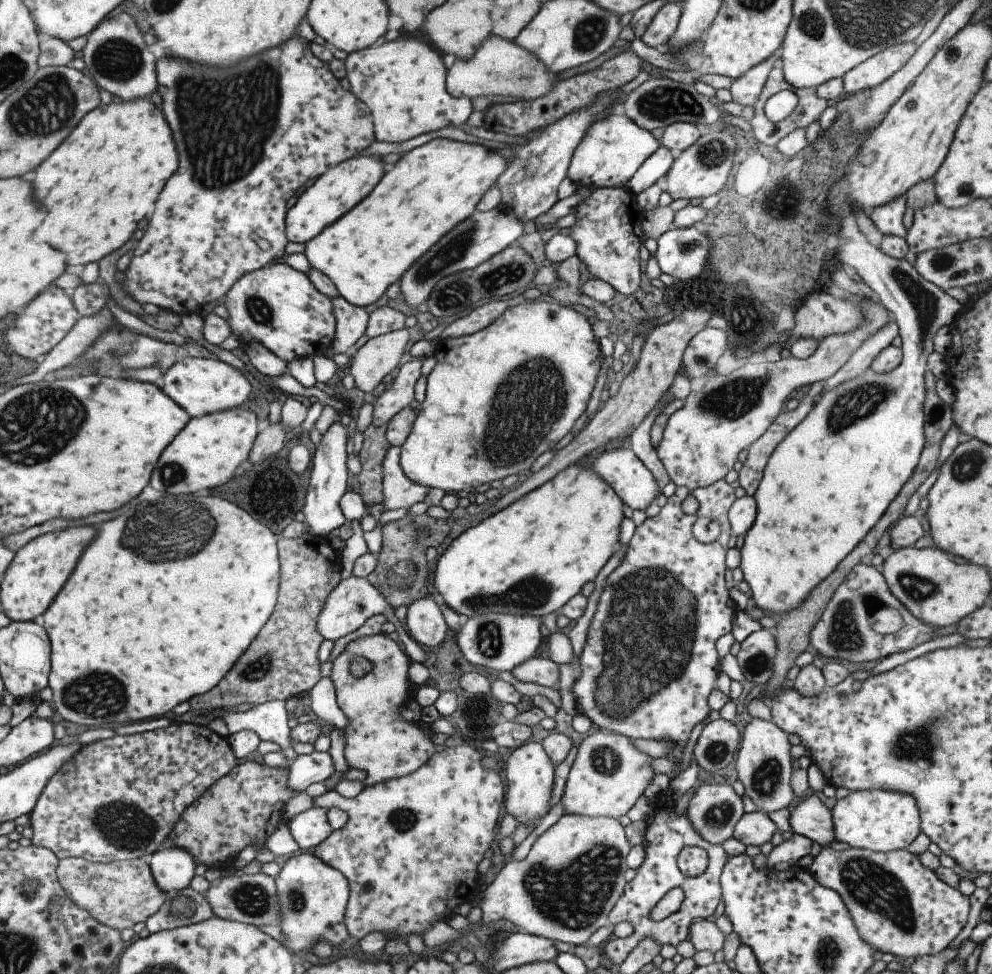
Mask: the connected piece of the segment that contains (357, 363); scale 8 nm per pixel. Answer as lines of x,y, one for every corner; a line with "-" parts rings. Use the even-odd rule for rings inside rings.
405,327
369,338
349,359
347,372
361,392
372,392
383,376
399,364
409,334

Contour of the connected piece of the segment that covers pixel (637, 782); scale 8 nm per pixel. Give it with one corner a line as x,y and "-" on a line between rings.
617,732
593,733
576,749
560,798
564,814
617,819
637,802
655,775
649,766
651,757
637,750
633,739

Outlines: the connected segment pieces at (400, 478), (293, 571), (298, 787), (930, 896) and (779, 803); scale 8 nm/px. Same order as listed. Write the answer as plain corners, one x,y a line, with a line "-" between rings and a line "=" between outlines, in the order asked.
390,446
382,462
382,505
384,510
409,508
423,501
429,492
427,486
415,485
401,470
399,460
400,447
=
305,532
299,538
278,536
277,554
280,577
271,616
227,674
211,690
188,700
191,711
222,709
239,704
255,706
274,700
284,702
308,692
320,679
317,651
324,638
317,632
316,620
327,594
340,581
340,552
329,550
323,536
=
315,750
310,754
295,756
289,763
288,770
285,786
295,792
295,795
303,792
310,784
329,778
335,772
329,753
=
821,847
819,853
812,859
807,871
821,886
837,892
839,898
841,898
843,904
845,904
849,916
851,916
859,938
861,938
863,942
867,942
867,944
873,948
873,951
879,950
879,952
883,952
883,954
889,952
889,954
901,956
901,958
916,958
929,954
939,954
939,952
941,952
945,946
949,946
949,942
951,943
951,940
961,932
961,928
963,928
967,920
967,912
969,912
968,897
959,893
958,889
951,888
951,886
945,884
943,880
939,880
932,870
925,868
925,866
919,862
917,855
913,855
905,849
891,850
889,852
873,852
873,850
857,847
845,848
845,850
833,850
829,847
=
751,717
744,726
739,741
739,750
735,758
737,780
743,784
744,794
755,804
759,811
765,814
787,808
795,798
790,786
791,758
787,733
777,728
772,722

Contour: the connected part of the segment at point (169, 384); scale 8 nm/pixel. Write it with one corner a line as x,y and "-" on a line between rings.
184,357
163,373
161,392
183,408
190,418
242,406
248,401
253,384
248,375
218,359

